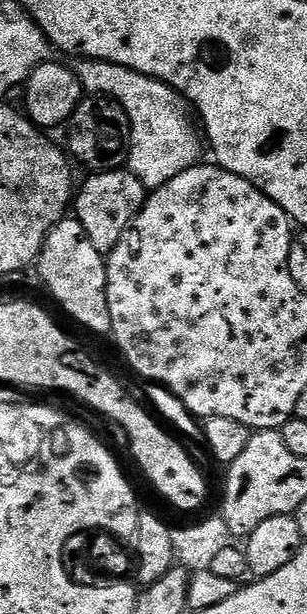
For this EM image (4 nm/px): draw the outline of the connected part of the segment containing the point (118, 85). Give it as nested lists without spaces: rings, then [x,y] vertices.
[[[83,57],[78,63],[77,74],[84,92],[107,95],[125,109],[131,122],[131,149],[127,153],[127,163],[144,187],[154,189],[165,185],[173,181],[177,173],[185,173],[185,169],[202,160],[199,158],[203,151],[205,155],[204,136],[193,118],[192,108],[178,91],[159,79],[107,60]]]

